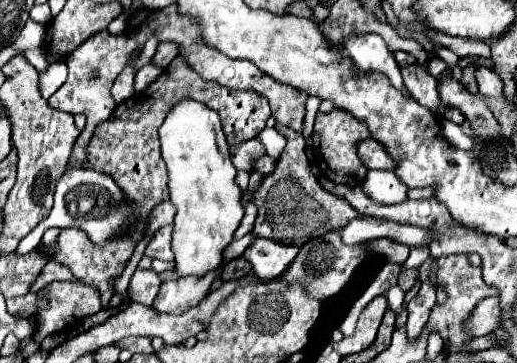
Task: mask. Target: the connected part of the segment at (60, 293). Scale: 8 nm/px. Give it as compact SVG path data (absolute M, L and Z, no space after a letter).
M54 281L46 287L46 291L48 291L50 307L40 311L42 325L34 333L36 343L40 343L46 335L64 329L66 323L74 319L84 319L102 309L100 294L92 287L88 289L76 283Z

